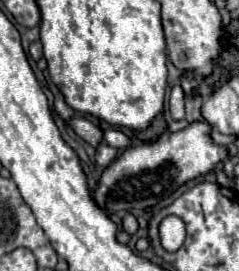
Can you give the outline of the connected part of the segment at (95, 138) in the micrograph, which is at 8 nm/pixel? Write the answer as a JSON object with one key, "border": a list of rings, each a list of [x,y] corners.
{"border":[[[73,118],[71,122],[69,122],[71,126],[73,126],[73,130],[87,142],[87,144],[91,144],[91,146],[99,146],[101,142],[103,142],[103,132],[95,126],[95,124],[91,124],[89,120],[85,120],[85,118]]]}

